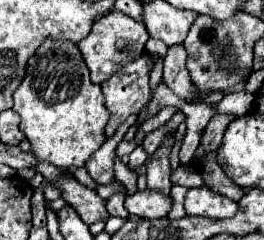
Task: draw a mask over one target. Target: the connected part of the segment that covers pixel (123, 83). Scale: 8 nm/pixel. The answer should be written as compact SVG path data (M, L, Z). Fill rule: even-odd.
M142 55L138 61L118 69L118 73L102 83L102 93L110 111L110 121L106 125L108 137L114 135L114 131L130 117L130 113L138 113L148 101L148 75L148 55Z

